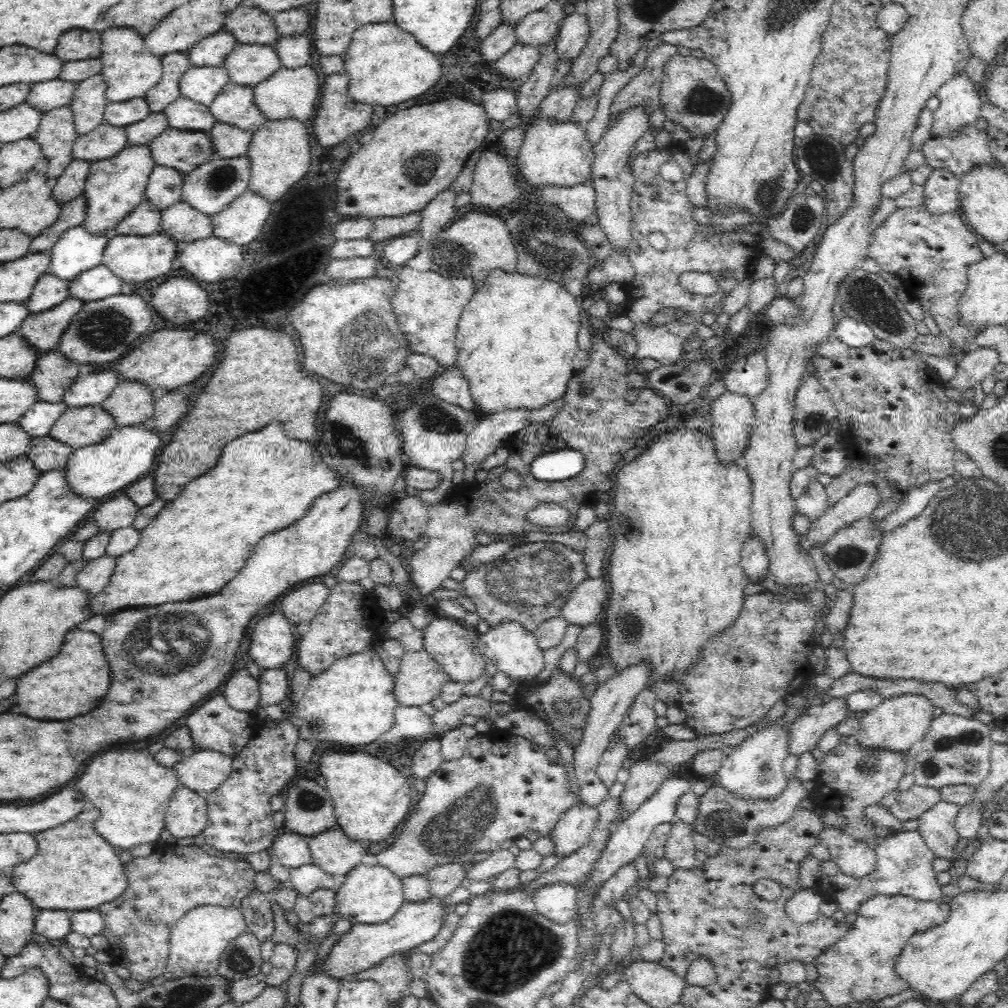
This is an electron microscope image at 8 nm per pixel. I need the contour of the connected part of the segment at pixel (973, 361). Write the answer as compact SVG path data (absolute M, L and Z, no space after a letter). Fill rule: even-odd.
M972 348L957 366L955 379L945 383L947 397L956 402L961 397L962 390L970 386L978 388L988 374L993 374L998 364L1001 364L1000 352L996 348Z

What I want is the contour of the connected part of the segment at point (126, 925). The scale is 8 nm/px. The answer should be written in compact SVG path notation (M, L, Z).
M198 845L166 848L154 850L154 854L131 860L126 866L128 876L128 890L118 898L102 904L97 910L104 919L102 934L109 942L108 952L114 963L124 966L130 971L131 979L140 983L158 979L167 972L169 960L169 940L171 928L189 910L202 905L220 905L224 907L240 907L241 900L255 889L254 867L248 859L230 859L224 856L211 856L202 851Z

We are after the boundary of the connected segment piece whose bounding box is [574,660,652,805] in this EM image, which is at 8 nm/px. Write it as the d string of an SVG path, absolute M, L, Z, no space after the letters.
M641 660L636 664L629 664L627 667L616 671L604 684L600 685L594 696L591 698L591 712L586 720L585 732L581 746L575 750L574 759L576 767L576 777L578 777L580 794L577 795L580 801L588 805L599 805L609 797L608 787L602 782L597 773L600 757L608 748L608 744L620 729L624 718L641 690L649 686L650 663Z

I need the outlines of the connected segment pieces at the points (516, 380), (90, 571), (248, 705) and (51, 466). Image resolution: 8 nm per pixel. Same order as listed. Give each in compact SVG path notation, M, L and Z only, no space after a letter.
M500 268L492 270L484 286L477 290L472 296L470 302L466 305L460 317L457 332L456 345L459 351L457 362L455 363L462 369L462 375L468 380L469 389L474 397L474 404L476 411L480 416L491 415L503 410L512 410L513 408L526 407L528 409L535 409L556 400L561 395L565 394L567 390L568 381L576 372L574 369L574 356L578 347L578 332L580 326L585 324L585 315L580 309L580 302L572 295L563 285L554 280L545 280L538 276L529 276L528 274L520 274L518 272L505 272Z
M108 554L91 560L90 564L78 572L76 585L90 595L97 595L108 586L114 570L116 570L115 556Z
M248 669L235 671L227 678L223 685L224 698L236 712L255 712L261 700L261 690L258 678L254 677Z
M52 435L31 437L30 450L26 455L42 472L65 468L75 448L71 444L58 441Z

